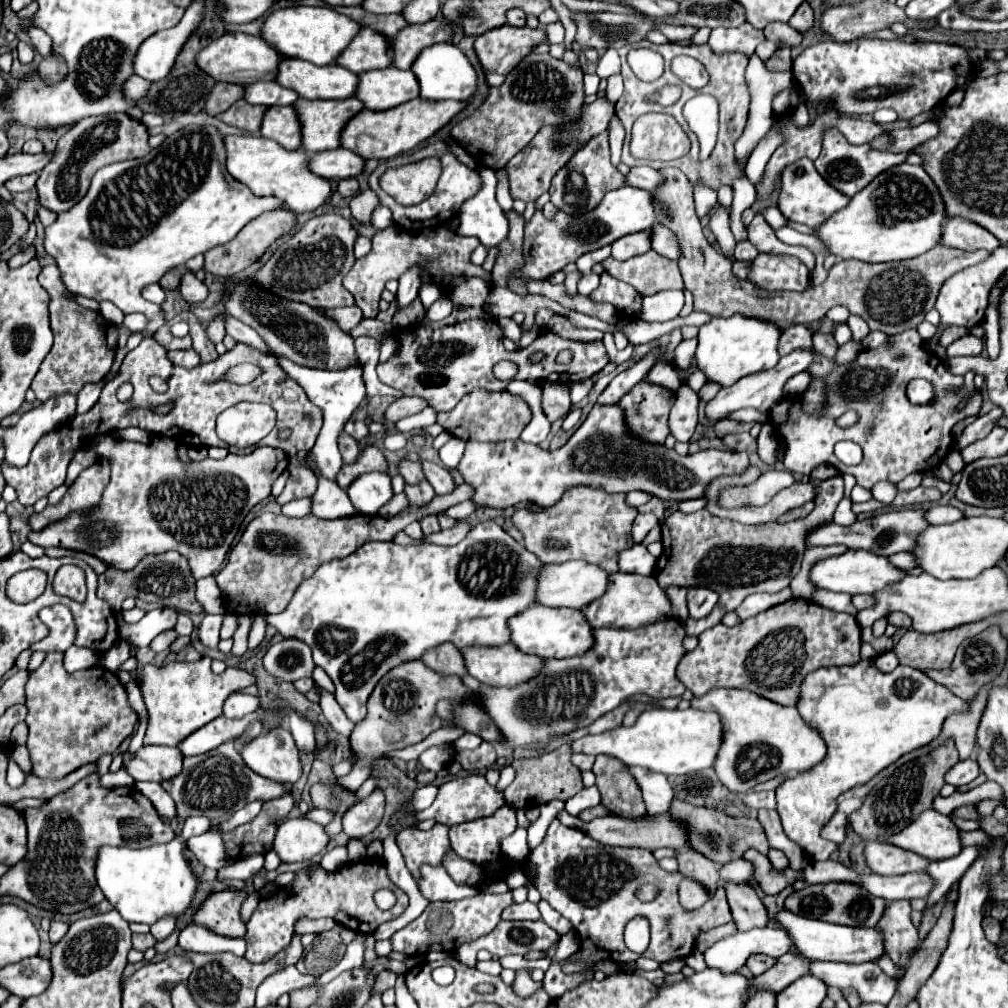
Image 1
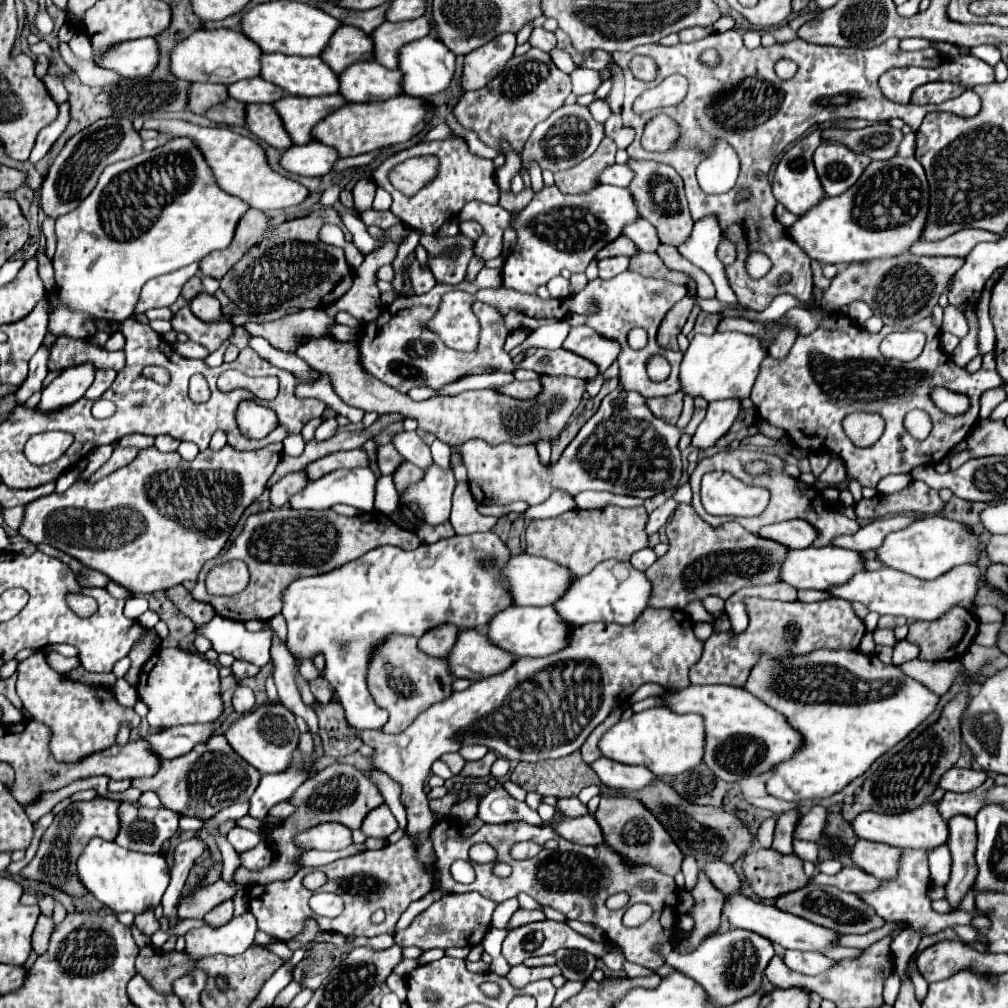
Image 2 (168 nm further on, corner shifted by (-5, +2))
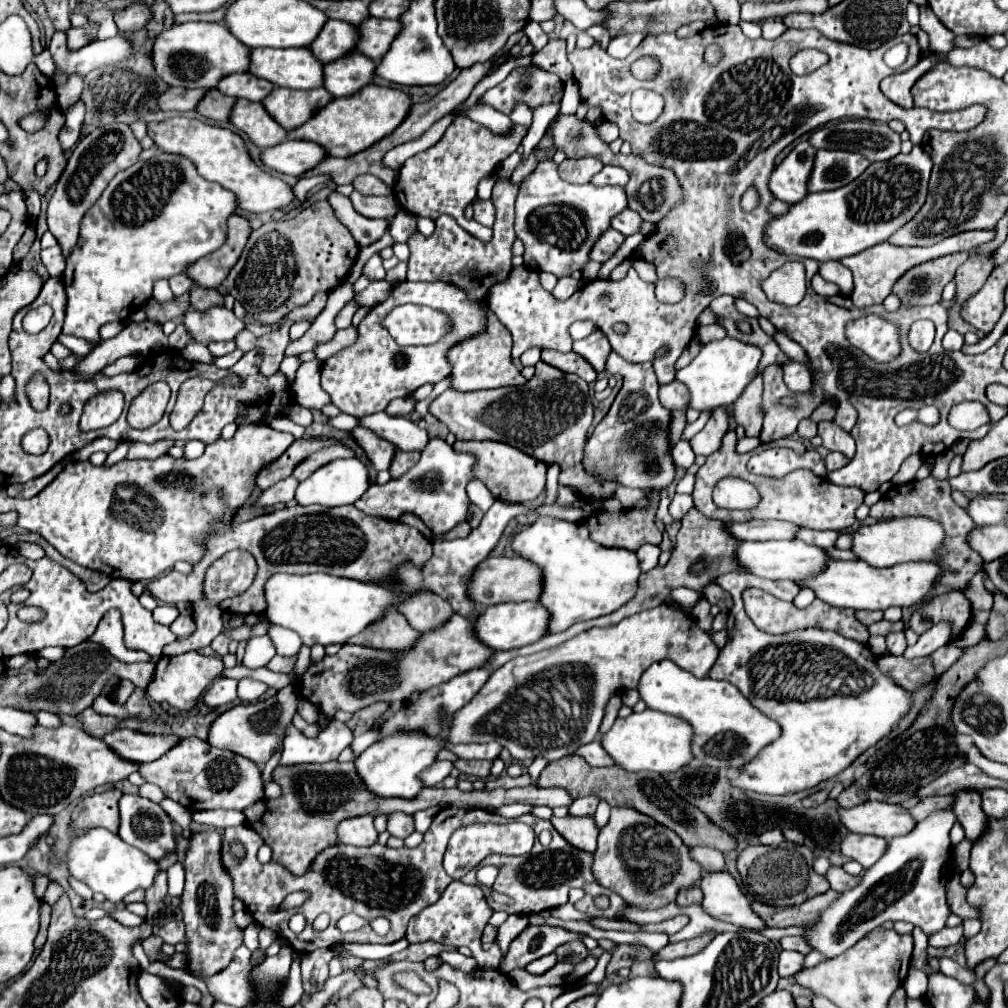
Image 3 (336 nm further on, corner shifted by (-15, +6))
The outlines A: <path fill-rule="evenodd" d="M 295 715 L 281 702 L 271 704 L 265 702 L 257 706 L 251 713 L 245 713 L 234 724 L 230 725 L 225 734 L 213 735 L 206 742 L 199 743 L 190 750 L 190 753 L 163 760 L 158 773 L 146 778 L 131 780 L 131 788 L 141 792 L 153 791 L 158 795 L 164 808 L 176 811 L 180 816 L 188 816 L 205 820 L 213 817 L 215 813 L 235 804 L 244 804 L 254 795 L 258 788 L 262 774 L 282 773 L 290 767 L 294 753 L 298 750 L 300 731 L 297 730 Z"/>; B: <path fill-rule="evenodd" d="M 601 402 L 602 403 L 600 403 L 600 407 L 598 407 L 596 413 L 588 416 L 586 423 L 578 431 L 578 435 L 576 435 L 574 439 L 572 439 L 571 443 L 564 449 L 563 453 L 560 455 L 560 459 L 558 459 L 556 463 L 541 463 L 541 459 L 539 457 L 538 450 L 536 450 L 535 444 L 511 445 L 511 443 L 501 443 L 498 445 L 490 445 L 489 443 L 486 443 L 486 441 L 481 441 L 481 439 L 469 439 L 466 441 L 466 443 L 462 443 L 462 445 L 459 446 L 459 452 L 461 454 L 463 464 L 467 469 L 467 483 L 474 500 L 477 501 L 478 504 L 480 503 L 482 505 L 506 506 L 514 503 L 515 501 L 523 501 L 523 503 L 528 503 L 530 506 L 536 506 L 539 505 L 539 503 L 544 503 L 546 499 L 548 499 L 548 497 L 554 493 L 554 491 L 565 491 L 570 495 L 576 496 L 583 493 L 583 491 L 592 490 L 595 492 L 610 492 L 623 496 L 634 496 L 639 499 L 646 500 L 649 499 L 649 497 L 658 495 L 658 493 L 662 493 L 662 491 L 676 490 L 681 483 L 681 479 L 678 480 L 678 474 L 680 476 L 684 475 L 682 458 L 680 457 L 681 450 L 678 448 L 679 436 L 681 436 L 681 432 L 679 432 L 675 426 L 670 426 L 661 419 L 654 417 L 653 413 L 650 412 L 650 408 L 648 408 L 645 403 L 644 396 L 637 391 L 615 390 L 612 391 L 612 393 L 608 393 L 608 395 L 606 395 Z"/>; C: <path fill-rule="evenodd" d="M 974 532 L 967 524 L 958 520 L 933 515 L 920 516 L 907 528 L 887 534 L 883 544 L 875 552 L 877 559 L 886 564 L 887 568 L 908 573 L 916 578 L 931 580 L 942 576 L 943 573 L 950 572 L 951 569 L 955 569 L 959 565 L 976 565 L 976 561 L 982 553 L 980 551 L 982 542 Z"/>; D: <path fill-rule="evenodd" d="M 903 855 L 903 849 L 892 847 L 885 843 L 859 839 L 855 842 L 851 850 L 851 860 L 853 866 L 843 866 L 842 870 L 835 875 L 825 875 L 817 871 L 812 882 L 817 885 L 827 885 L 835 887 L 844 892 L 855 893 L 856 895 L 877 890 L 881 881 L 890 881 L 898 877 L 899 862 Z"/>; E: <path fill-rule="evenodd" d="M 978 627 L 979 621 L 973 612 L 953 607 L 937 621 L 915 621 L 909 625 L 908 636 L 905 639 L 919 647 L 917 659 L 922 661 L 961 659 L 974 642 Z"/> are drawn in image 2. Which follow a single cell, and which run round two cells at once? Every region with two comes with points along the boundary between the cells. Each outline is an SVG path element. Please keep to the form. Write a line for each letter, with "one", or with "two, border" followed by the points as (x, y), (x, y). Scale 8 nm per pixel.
A: two, border (225, 734), (230, 747), (261, 774)
B: one
C: one
D: two, border (853, 866), (858, 866), (863, 871), (881, 880)
E: one

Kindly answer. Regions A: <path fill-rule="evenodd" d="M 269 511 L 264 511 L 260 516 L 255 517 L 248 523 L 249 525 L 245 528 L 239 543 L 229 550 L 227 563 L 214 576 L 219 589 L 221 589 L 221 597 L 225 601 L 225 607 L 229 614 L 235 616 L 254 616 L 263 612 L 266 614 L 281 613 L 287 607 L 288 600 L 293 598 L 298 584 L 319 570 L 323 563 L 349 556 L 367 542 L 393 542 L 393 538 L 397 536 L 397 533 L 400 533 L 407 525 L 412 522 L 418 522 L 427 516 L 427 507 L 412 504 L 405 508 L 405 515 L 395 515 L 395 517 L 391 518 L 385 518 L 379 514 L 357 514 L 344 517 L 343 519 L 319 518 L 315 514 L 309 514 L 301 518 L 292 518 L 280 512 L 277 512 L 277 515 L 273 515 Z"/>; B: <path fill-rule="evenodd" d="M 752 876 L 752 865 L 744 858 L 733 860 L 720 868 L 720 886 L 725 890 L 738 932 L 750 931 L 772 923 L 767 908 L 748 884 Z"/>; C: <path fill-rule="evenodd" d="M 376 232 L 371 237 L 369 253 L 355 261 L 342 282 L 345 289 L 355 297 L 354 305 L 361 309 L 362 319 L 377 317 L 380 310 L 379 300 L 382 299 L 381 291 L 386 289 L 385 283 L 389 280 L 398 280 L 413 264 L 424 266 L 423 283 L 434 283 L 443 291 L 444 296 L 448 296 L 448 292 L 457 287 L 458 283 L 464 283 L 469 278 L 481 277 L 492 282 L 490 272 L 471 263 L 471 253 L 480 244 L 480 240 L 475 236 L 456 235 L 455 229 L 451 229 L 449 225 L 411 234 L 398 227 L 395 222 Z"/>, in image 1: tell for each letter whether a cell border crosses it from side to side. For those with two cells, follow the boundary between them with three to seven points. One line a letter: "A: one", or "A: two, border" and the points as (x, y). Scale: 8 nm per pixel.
A: one
B: two, border (720, 880), (729, 879), (747, 883)
C: one

